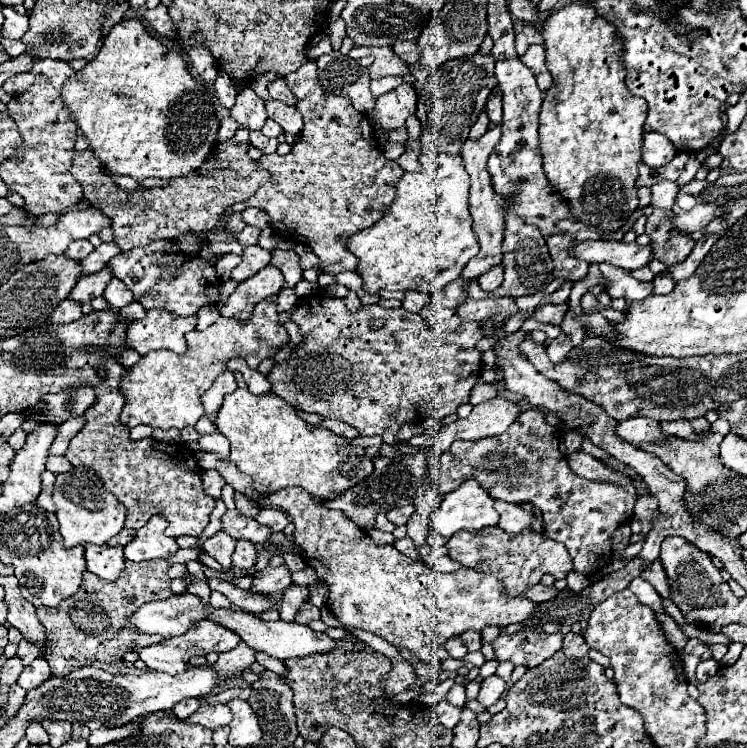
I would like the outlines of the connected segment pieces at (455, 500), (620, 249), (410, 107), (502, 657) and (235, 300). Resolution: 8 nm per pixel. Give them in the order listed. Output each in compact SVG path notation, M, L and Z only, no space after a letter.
M464 481L432 511L430 521L444 539L450 539L462 529L478 533L486 527L494 527L498 523L498 513L494 509L494 499L484 493L478 481Z
M584 241L568 251L570 255L584 259L588 263L612 263L616 267L622 267L626 271L640 269L650 263L652 259L652 247L650 245L638 245L624 243L624 241Z
M402 83L400 87L378 97L372 113L372 125L376 129L394 131L404 127L406 119L414 115L414 111L416 111L414 87L408 83Z
M526 629L512 635L500 635L496 641L492 641L492 647L500 663L512 661L514 665L538 667L542 661L550 659L556 651L562 649L562 641L564 633L560 631L548 635L544 631Z
M272 265L264 267L254 277L238 283L236 291L228 297L228 301L218 307L220 315L232 317L232 319L240 319L240 317L246 319L252 313L256 303L264 301L274 293L280 293L282 281L284 277L280 277L278 269L272 269Z

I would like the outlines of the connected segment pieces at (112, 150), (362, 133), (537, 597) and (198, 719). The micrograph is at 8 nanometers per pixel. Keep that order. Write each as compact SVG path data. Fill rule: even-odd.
M126 19L116 23L102 41L98 53L84 69L80 69L62 89L62 97L76 125L90 139L90 149L112 175L130 175L136 181L148 177L182 177L194 173L210 155L216 141L220 121L214 111L212 89L194 77L188 61L168 49L160 39L148 33L142 19Z
M306 61L300 69L286 75L286 81L298 97L296 109L302 113L304 129L300 131L298 141L292 145L292 151L288 155L266 155L260 159L264 169L272 173L272 179L248 199L248 205L264 209L270 215L272 229L278 235L310 247L314 255L320 259L320 269L324 273L338 275L342 271L354 271L358 261L352 253L348 253L346 239L352 233L362 231L374 225L378 219L382 219L382 215L394 199L396 183L404 175L404 169L396 161L390 161L382 155L382 151L376 145L370 119L362 113L356 113L348 97L328 93L320 85L316 61Z
M538 583L538 585L534 585L530 591L526 591L524 595L532 597L532 601L550 601L550 599L554 599L558 593L560 593L560 591L558 591L554 585L542 585L542 583Z
M200 705L200 709L196 713L192 713L188 719L188 723L194 725L204 725L208 729L218 729L230 723L230 713L228 713L228 705Z

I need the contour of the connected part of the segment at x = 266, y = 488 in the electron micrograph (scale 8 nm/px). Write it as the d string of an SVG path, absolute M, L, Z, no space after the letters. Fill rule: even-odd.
M234 371L234 377L238 389L224 397L216 415L216 427L230 439L230 461L254 479L258 493L272 493L296 485L316 499L332 499L372 473L372 459L364 447L350 445L350 439L330 429L308 425L296 409L278 395L254 395L238 371Z

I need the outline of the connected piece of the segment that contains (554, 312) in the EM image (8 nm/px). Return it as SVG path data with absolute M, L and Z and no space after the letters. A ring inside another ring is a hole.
M568 303L564 305L544 305L544 307L538 307L532 317L538 319L540 323L552 323L552 325L560 325L562 323L562 317L566 315L568 311Z

